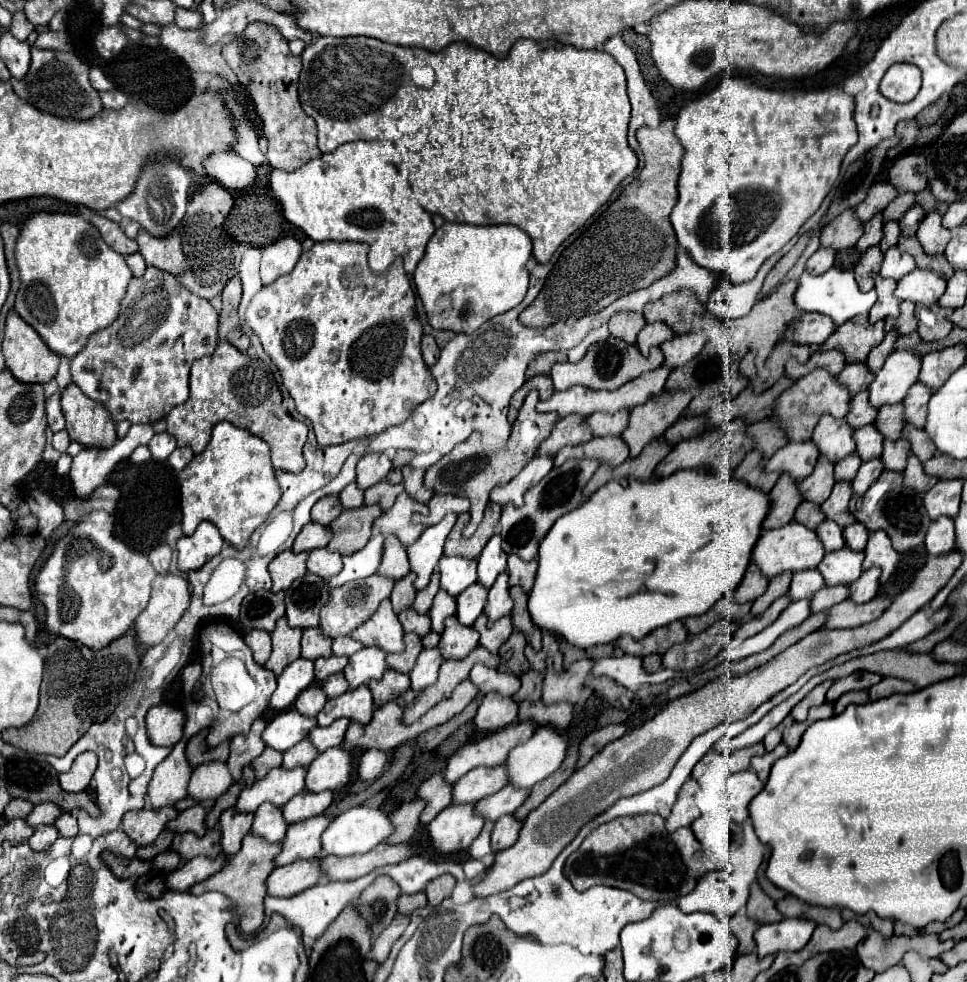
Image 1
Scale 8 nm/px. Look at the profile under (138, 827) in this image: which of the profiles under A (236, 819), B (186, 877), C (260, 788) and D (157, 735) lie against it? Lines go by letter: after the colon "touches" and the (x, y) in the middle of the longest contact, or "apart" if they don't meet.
A: apart
B: apart
C: apart
D: apart

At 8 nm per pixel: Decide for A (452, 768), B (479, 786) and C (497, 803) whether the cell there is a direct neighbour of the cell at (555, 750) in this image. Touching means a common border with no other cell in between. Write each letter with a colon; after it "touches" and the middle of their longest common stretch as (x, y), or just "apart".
A: touches (519, 744)
B: touches (506, 773)
C: touches (517, 787)

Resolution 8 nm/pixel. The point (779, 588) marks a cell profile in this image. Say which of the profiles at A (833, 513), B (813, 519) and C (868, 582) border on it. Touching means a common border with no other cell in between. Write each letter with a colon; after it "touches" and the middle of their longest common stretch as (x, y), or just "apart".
A: apart
B: apart
C: apart

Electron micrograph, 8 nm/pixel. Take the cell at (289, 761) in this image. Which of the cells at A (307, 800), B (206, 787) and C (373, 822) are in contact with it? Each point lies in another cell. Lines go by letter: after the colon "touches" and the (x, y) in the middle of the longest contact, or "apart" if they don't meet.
A: apart
B: apart
C: apart

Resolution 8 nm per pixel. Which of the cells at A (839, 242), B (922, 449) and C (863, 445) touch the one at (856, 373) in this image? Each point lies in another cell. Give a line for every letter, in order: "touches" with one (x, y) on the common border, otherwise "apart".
A: apart
B: apart
C: apart

